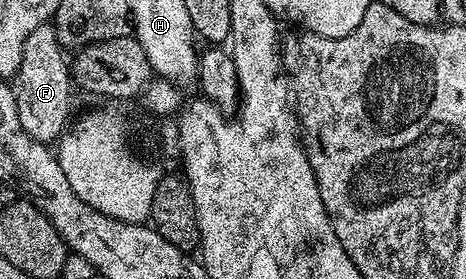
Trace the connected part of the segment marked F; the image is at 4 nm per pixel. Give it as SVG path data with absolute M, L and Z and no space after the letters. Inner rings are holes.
M55 23L38 26L38 30L33 30L30 38L26 38L18 83L16 105L22 118L22 130L39 144L51 145L59 141L70 124L68 111L72 108L74 81L66 49L58 42Z

